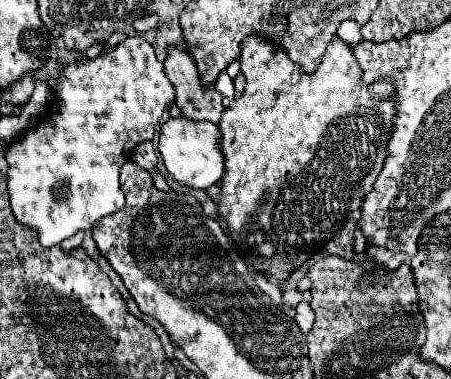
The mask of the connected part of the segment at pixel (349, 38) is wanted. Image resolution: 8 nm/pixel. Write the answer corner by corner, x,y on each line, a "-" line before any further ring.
345,20
345,22
341,22
337,34
339,34
339,38
345,40
347,44
355,46
355,44
361,42
361,34
359,34
359,30
361,30
361,26
359,26
357,22
353,22
353,20

